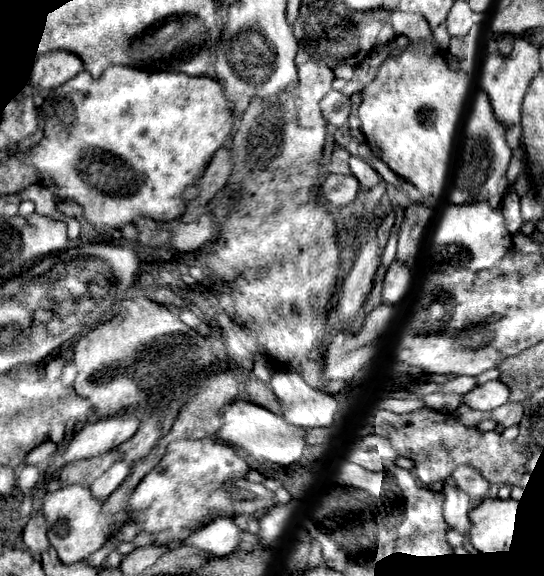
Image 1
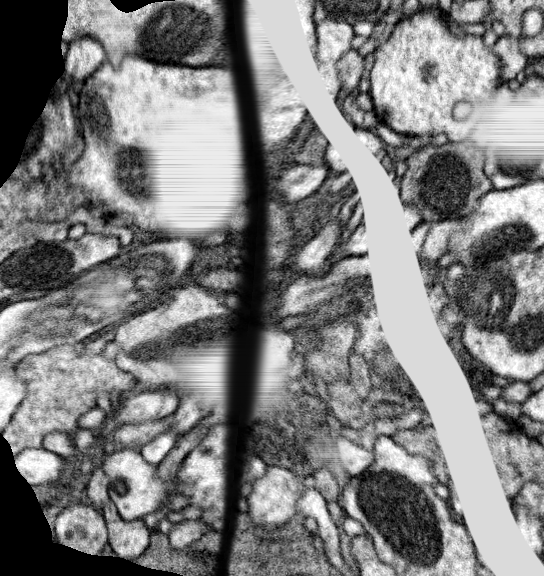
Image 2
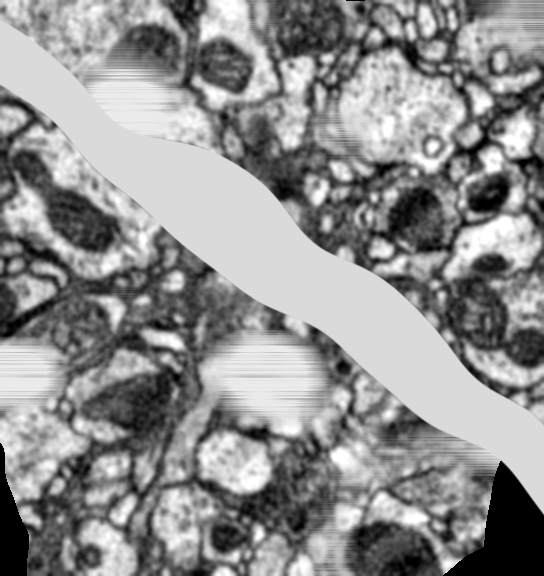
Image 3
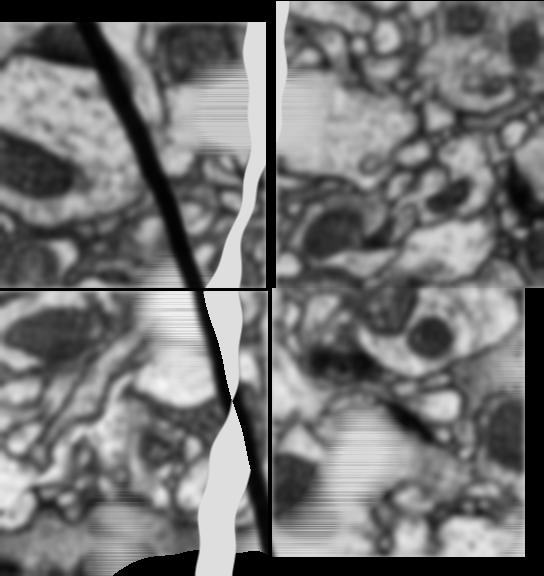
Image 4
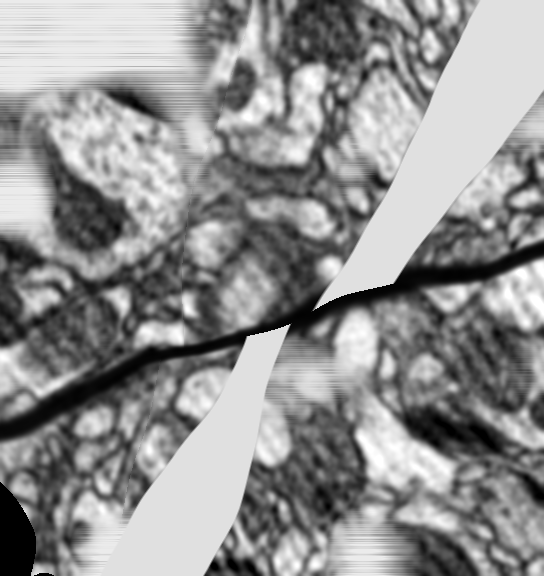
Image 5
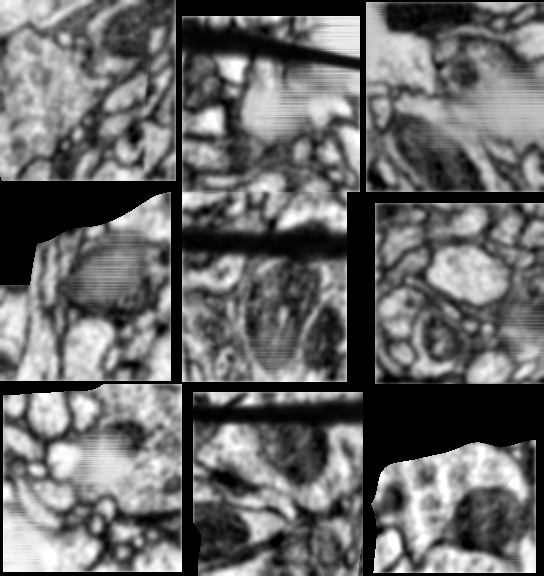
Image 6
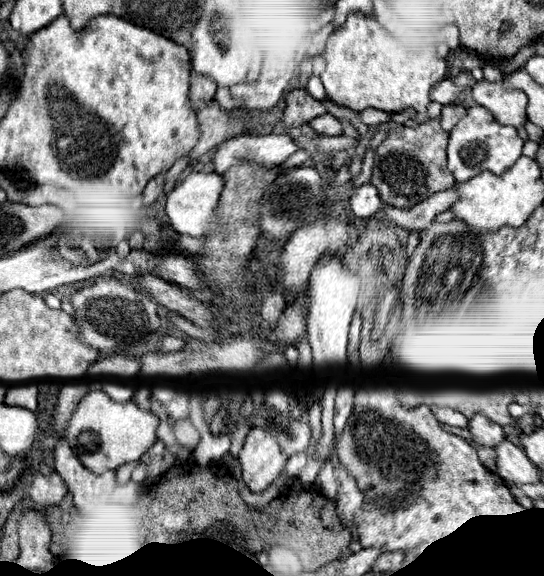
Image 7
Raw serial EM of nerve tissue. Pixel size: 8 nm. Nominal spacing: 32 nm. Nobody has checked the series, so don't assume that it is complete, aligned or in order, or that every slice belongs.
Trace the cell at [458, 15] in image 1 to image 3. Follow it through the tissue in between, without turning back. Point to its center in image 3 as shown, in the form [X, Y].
[428, 24]

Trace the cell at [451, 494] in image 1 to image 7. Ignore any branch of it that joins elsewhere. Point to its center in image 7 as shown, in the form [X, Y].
[517, 466]

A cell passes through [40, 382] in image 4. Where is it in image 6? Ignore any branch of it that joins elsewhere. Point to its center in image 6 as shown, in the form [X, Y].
[139, 87]

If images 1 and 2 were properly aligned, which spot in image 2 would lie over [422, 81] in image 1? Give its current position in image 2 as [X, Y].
[428, 40]

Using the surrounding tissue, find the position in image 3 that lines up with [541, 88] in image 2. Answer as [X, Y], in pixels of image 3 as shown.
[510, 124]

